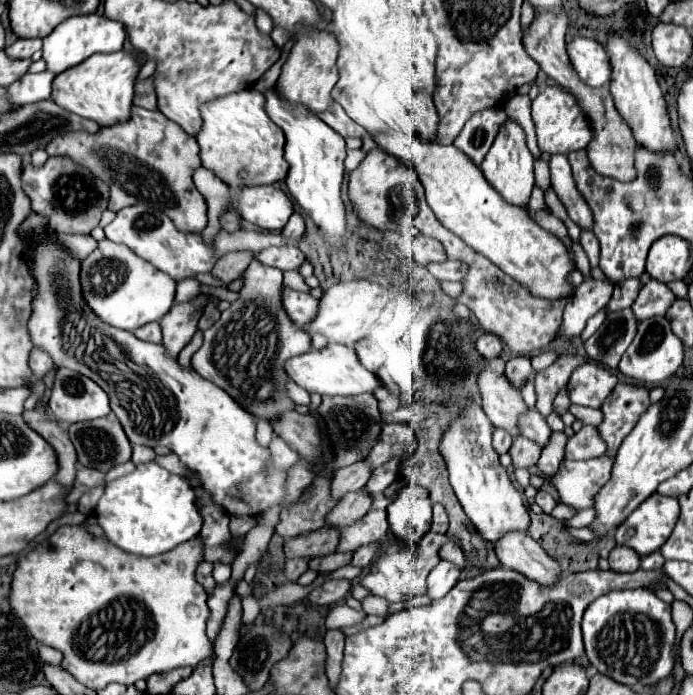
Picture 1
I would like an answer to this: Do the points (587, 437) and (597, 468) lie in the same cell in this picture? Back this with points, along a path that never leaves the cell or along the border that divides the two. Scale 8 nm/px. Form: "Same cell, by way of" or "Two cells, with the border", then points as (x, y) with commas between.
Two cells, with the border (564, 459), (570, 459), (573, 461), (587, 460), (590, 458), (601, 458), (603, 455), (609, 453)

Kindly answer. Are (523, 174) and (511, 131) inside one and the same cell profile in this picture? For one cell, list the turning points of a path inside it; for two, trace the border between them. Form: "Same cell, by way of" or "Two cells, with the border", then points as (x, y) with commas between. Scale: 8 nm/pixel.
Same cell, by way of (524, 161), (519, 143)

